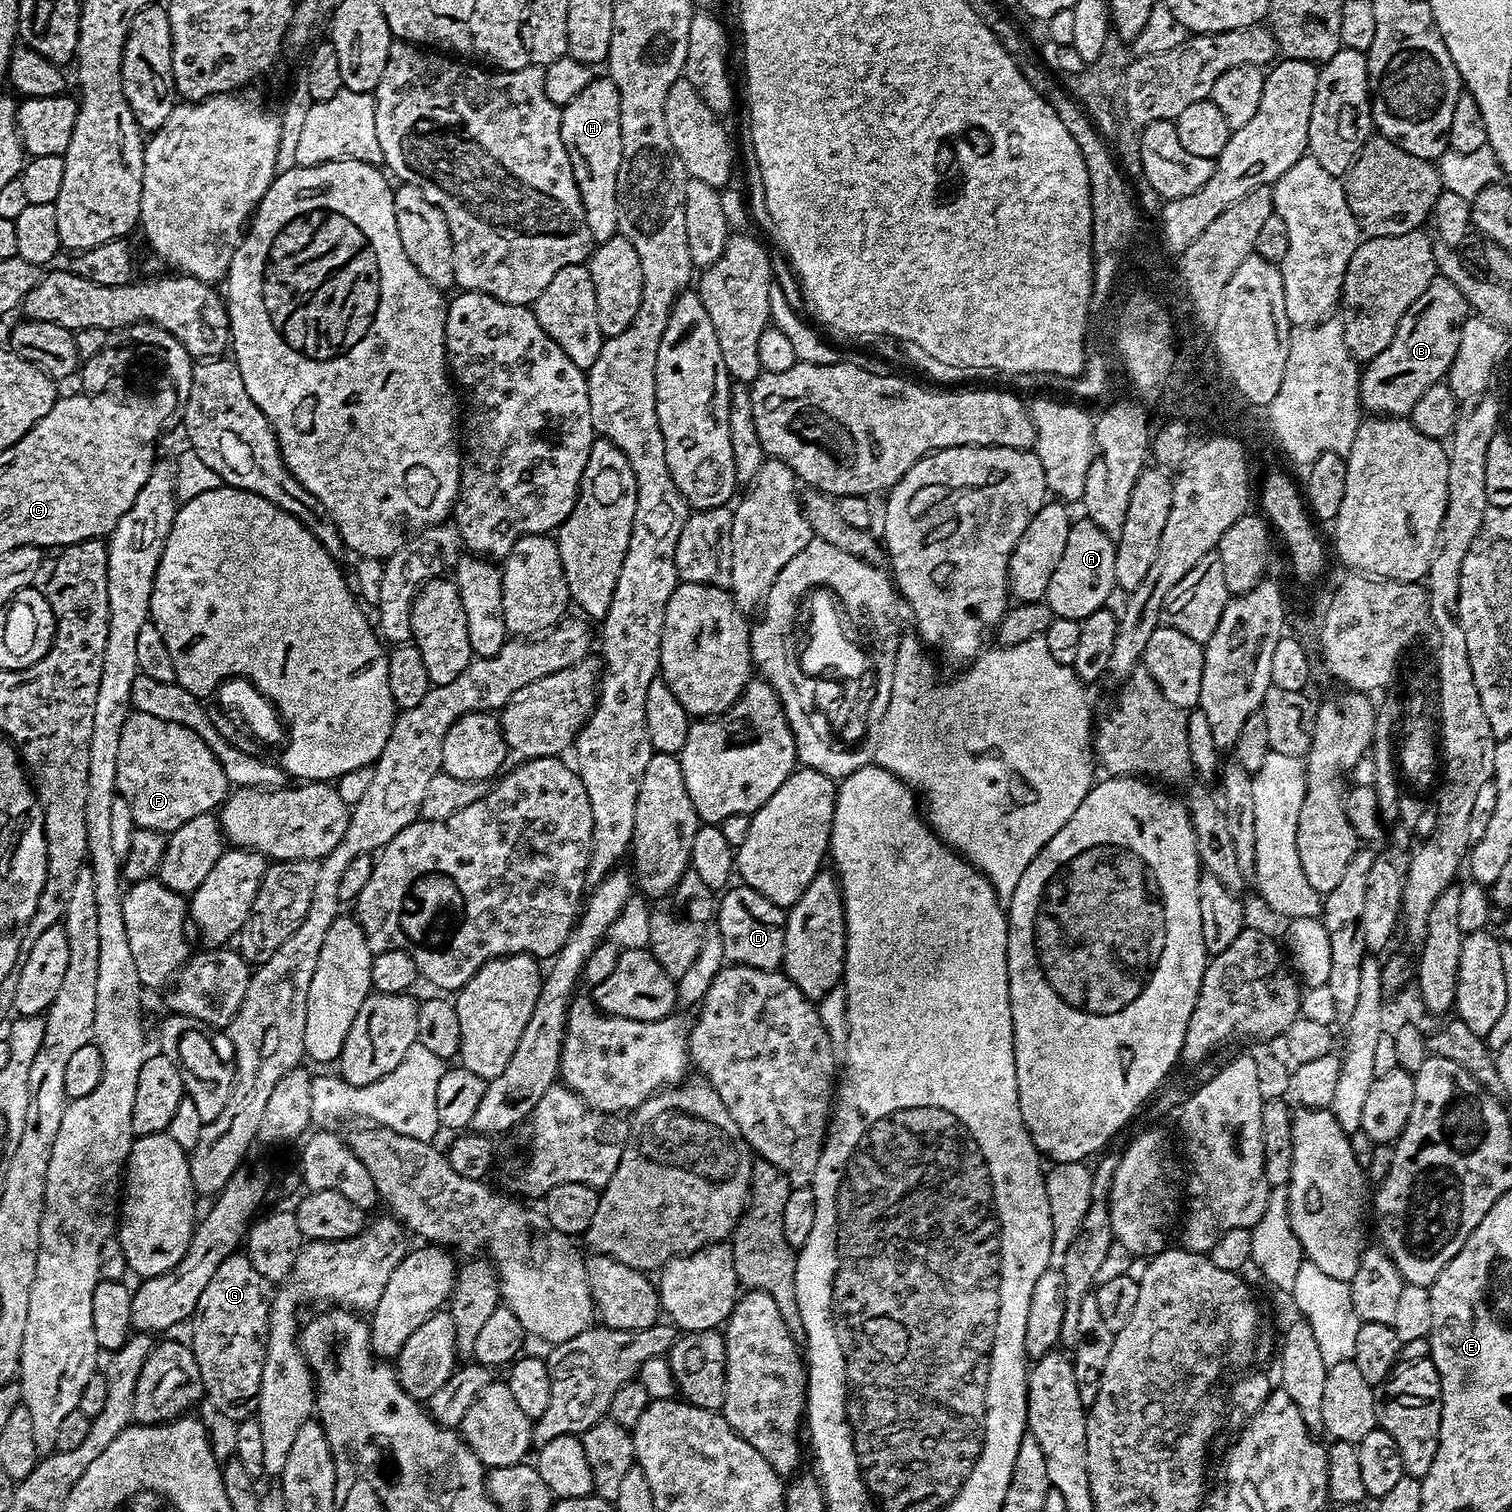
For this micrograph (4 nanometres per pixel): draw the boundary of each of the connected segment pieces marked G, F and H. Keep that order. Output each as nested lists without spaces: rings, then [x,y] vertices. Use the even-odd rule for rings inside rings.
[[[237,1254],[218,1266],[190,1317],[190,1347],[202,1374],[204,1395],[207,1402],[222,1415],[229,1416],[232,1422],[249,1419],[257,1403],[268,1349],[268,1319],[273,1295],[270,1281],[254,1270],[248,1255]]]
[[[132,710],[118,742],[116,791],[130,806],[136,828],[167,834],[195,816],[219,809],[230,785],[218,758],[194,730]]]
[[[594,78],[569,104],[560,108],[560,133],[566,146],[566,154],[570,154],[570,166],[574,170],[574,182],[578,186],[578,194],[582,198],[586,226],[590,230],[593,241],[597,245],[605,243],[617,235],[619,224],[622,224],[622,209],[618,206],[616,183],[618,182],[618,166],[622,162],[622,130],[620,129],[620,95],[610,78]]]

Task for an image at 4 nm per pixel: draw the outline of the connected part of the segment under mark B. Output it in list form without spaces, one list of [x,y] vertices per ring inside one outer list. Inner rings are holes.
[[[1442,275],[1435,276],[1430,286],[1426,286],[1426,290],[1418,298],[1418,302],[1414,302],[1414,306],[1410,306],[1410,310],[1402,314],[1402,322],[1398,322],[1398,330],[1390,346],[1386,346],[1382,354],[1363,365],[1360,374],[1361,409],[1365,413],[1379,414],[1384,418],[1407,417],[1422,394],[1426,393],[1430,386],[1441,383],[1447,377],[1448,368],[1454,362],[1454,354],[1458,350],[1460,325],[1464,323],[1469,312],[1468,302],[1458,287]]]

